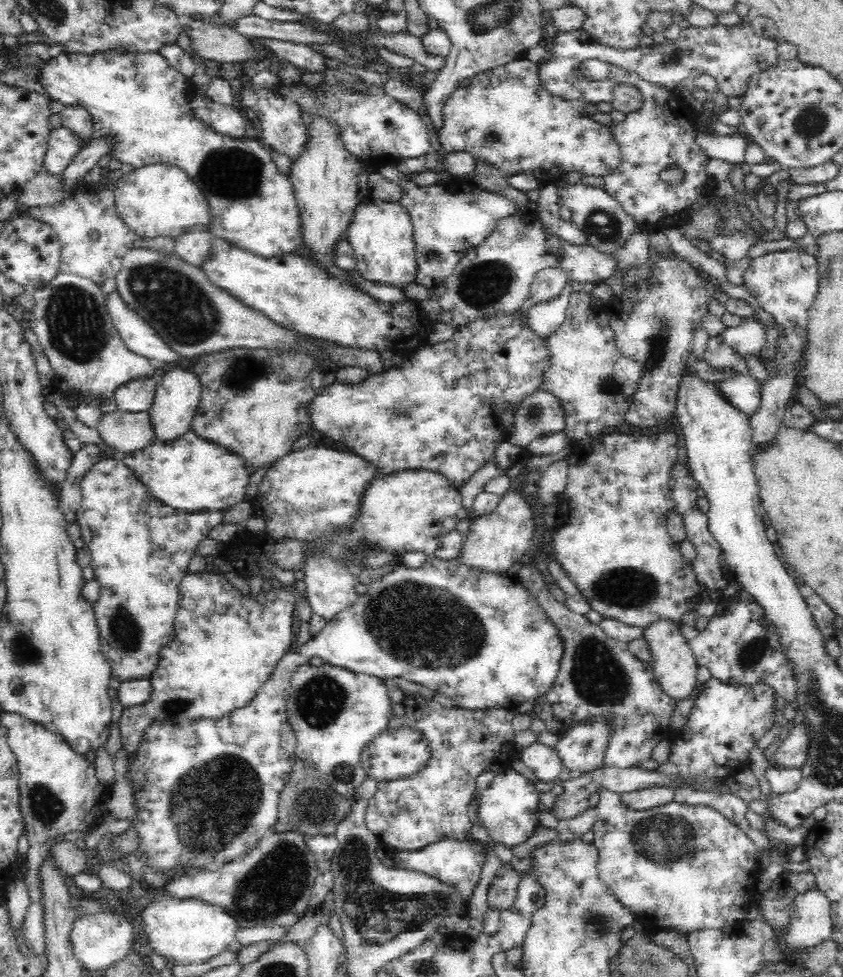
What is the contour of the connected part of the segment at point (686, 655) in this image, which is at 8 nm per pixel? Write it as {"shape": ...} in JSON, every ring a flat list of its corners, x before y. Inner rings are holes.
{"shape":[[661,618,643,628,643,639,649,646,651,665,662,689,670,697,679,700,690,698,696,686,697,660,681,629,682,623,674,619]]}

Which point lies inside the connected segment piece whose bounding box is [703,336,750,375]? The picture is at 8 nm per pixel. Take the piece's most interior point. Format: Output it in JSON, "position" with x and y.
{"position":[718,357]}

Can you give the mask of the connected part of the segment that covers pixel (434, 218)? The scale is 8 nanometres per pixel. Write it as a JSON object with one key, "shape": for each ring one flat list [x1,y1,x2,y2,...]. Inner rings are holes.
{"shape":[[396,162,376,167,376,171,380,172,390,184,402,190,402,196,397,203,410,217,413,227,419,269,416,283,430,288,442,285,454,272,463,253,482,244,499,220,524,211,522,206,512,199,475,187,452,193,443,185,419,185,410,175,400,172]]}

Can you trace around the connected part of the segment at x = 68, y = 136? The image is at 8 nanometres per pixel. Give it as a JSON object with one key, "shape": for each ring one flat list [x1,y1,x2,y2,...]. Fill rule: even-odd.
{"shape":[[67,128,53,129,47,138,41,168,50,172,52,176,59,176,72,162,79,150,78,139]]}

